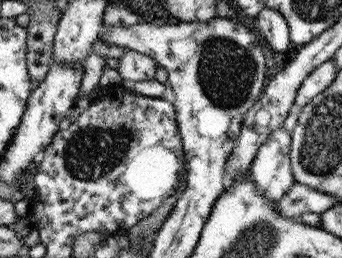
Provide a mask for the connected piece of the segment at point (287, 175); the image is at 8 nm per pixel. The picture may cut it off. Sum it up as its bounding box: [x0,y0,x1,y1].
[249,127,296,203]

